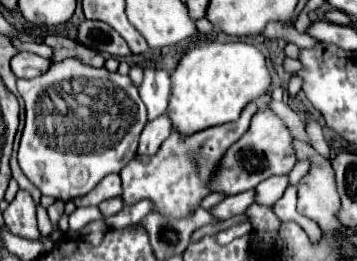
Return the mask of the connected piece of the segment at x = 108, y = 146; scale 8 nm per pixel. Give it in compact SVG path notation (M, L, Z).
M67 58L63 62L53 62L51 68L37 78L17 80L17 88L27 110L19 144L19 166L41 194L63 200L85 196L103 176L119 172L137 154L139 134L147 124L147 112L129 76L119 76L117 72L113 74L105 68L93 68L75 58Z

